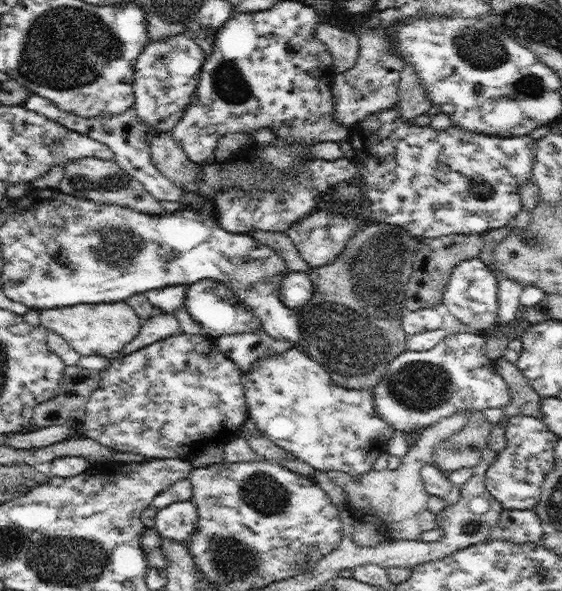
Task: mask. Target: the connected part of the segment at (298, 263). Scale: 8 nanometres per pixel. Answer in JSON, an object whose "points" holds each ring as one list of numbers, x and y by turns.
{"points":[[250,231,259,243,273,248,285,261,290,271,305,272,310,270,308,263,302,258,300,251,287,235,287,232]]}

